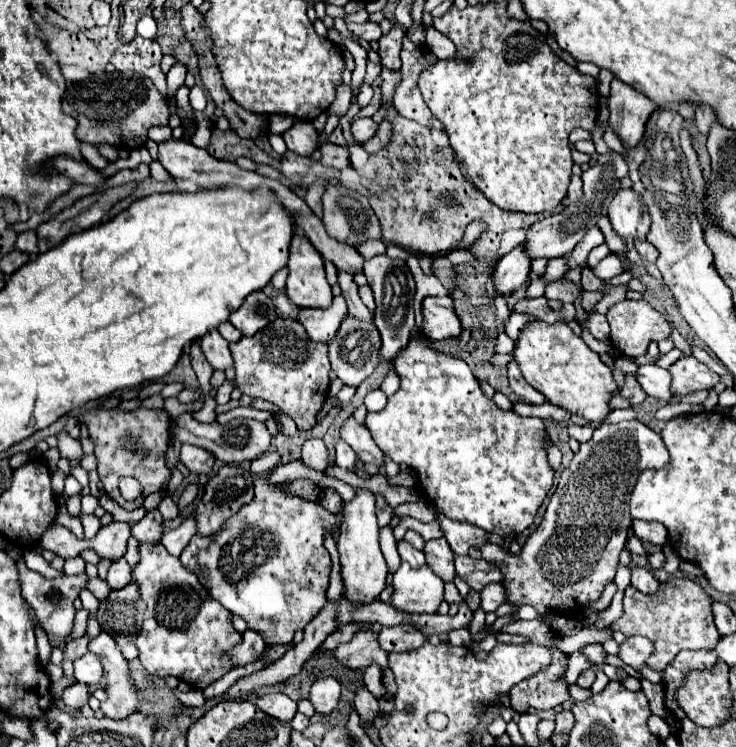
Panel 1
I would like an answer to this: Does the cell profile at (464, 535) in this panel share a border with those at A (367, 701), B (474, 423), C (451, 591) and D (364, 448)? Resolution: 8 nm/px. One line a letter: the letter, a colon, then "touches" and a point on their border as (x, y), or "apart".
A: apart
B: touches (465, 521)
C: apart
D: apart

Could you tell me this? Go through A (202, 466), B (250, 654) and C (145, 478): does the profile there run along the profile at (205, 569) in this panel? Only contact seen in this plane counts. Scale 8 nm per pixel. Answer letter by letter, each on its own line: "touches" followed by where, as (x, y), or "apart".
A: apart
B: touches (259, 634)
C: apart

